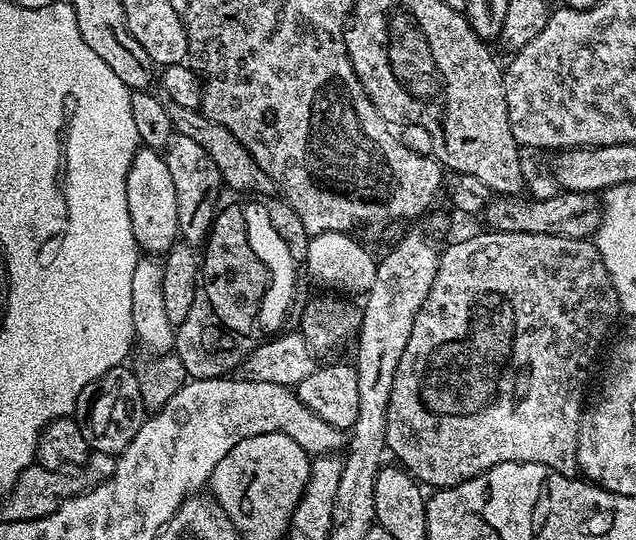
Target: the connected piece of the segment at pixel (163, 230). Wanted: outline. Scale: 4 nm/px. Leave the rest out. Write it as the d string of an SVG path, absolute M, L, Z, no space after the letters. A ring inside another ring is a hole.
M139 148L127 172L127 212L131 216L131 232L137 241L138 251L149 256L164 256L179 235L179 208L175 201L175 183L165 163L164 153Z

